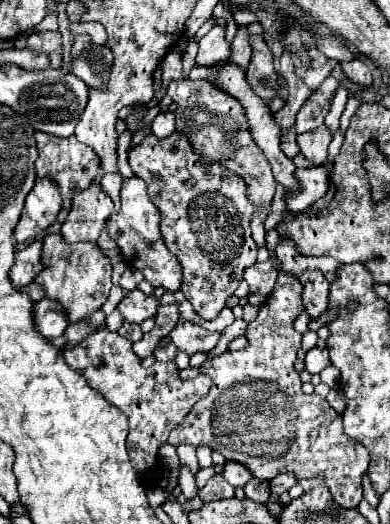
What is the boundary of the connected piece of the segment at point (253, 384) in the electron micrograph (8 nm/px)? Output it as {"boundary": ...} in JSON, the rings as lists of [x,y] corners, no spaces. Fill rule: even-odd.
{"boundary":[[[272,254],[270,260],[278,270],[278,280],[276,280],[274,290],[268,294],[266,304],[260,308],[258,318],[248,324],[246,338],[250,344],[244,350],[224,352],[222,356],[214,360],[206,360],[198,368],[184,370],[184,380],[194,378],[196,374],[208,374],[212,378],[212,390],[204,398],[200,398],[200,402],[196,402],[196,406],[188,412],[184,422],[172,430],[168,444],[176,446],[180,442],[186,442],[194,446],[198,444],[210,446],[212,450],[220,452],[226,460],[244,464],[258,480],[272,480],[276,474],[288,472],[288,470],[294,470],[298,476],[304,476],[304,478],[322,474],[338,506],[342,508],[358,506],[358,502],[362,500],[362,478],[370,462],[368,450],[364,450],[360,442],[344,436],[342,416],[324,398],[320,398],[318,394],[306,396],[302,392],[300,376],[294,370],[294,360],[296,360],[296,352],[300,350],[302,334],[298,334],[292,324],[296,316],[304,312],[304,302],[302,302],[304,288],[300,286],[298,276],[282,270],[276,254]]]}

